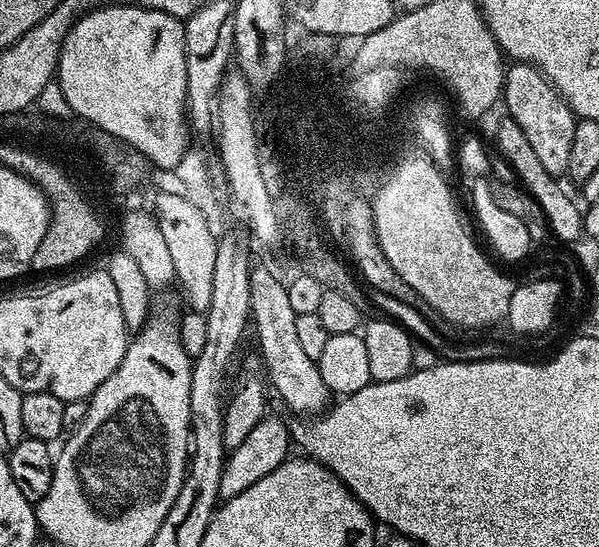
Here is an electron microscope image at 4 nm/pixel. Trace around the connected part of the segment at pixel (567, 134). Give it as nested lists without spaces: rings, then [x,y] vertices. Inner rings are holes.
[[[513,62],[505,72],[503,106],[504,102],[509,109],[506,110],[508,117],[513,118],[515,124],[519,124],[519,128],[523,128],[543,168],[547,168],[547,172],[551,172],[555,179],[568,175],[571,164],[571,140],[575,140],[575,128],[579,119],[552,82],[536,66],[528,62]]]

